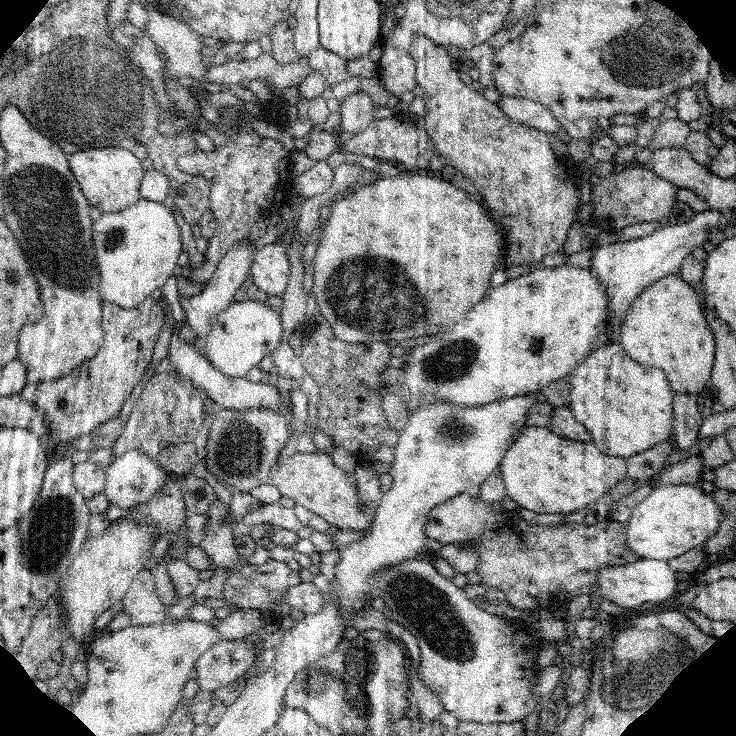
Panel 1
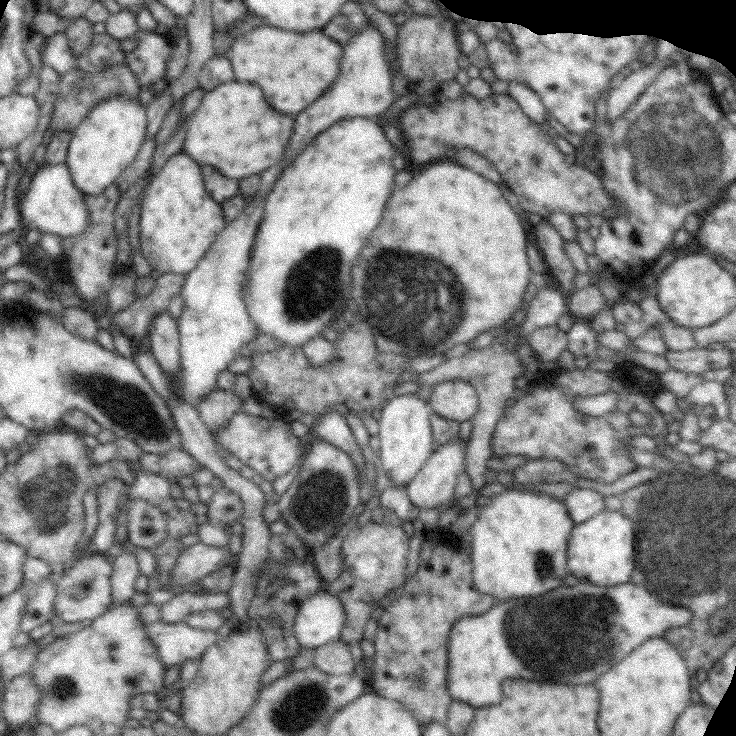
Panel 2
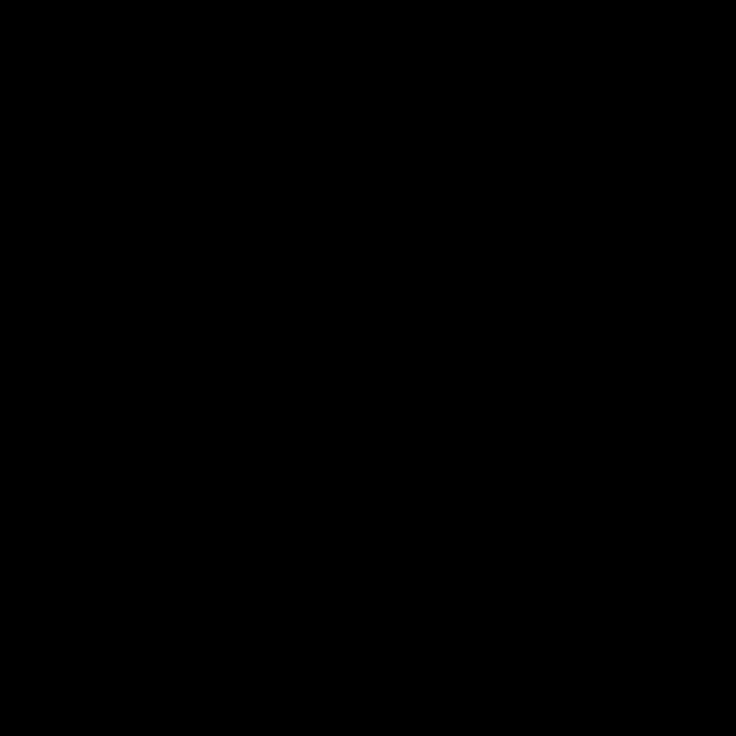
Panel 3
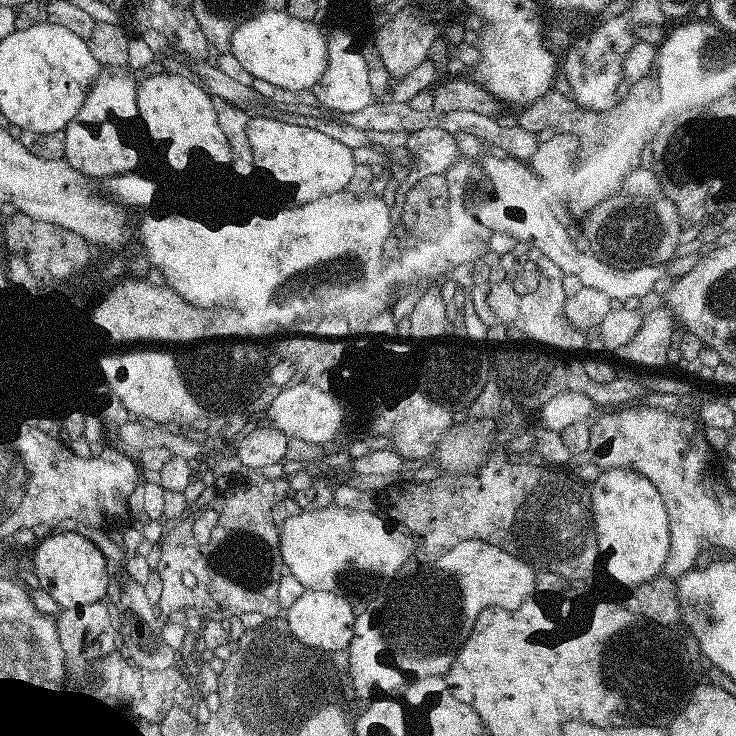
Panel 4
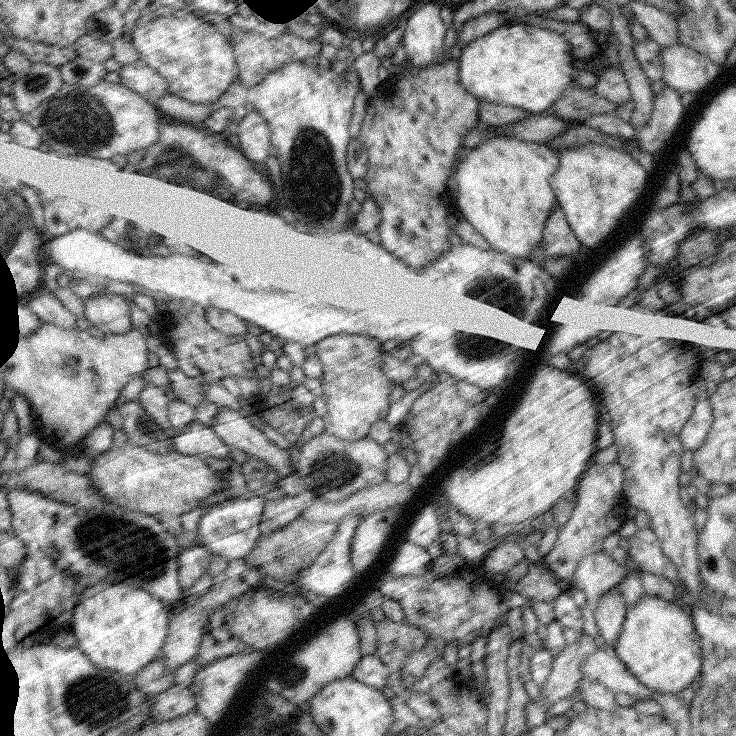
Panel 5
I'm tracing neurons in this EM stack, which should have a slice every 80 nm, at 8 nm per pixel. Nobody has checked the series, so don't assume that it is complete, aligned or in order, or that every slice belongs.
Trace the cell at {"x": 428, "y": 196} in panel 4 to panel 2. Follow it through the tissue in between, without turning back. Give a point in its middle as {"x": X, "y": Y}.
{"x": 163, "y": 334}

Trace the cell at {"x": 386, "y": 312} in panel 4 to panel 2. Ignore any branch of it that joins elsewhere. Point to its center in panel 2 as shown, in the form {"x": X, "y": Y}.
{"x": 335, "y": 428}

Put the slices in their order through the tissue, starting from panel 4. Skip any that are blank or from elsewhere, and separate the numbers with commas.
4, 2, 1, 5

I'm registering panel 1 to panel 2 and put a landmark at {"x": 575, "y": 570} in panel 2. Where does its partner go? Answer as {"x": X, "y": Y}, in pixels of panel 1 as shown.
{"x": 106, "y": 204}

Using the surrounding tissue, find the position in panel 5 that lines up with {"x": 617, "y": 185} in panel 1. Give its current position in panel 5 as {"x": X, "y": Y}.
{"x": 713, "y": 301}

